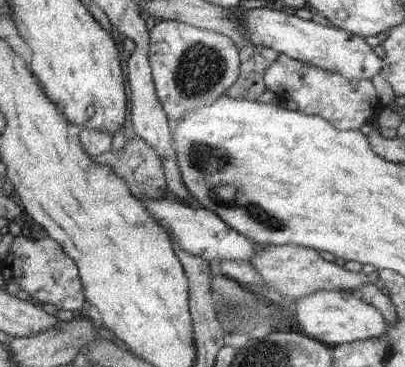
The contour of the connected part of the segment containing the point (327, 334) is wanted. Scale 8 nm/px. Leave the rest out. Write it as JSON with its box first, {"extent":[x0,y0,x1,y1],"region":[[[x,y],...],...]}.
{"extent":[294,290,387,344],"region":[[[318,290],[294,299],[296,321],[304,335],[319,342],[345,344],[375,338],[385,334],[387,324],[381,312],[367,304],[356,292],[344,290]]]}

